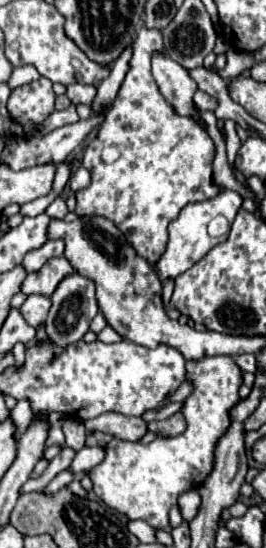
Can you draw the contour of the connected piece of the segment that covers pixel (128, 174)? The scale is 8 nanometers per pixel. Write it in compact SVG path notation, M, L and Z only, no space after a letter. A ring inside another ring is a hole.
M141 28L137 38L131 44L133 56L129 60L129 72L113 100L111 108L107 110L97 136L85 150L83 166L91 172L91 186L75 192L77 196L77 216L105 216L115 222L115 226L129 238L135 250L151 264L161 258L167 246L167 226L177 218L177 214L193 202L203 202L219 194L219 188L213 184L213 156L215 144L209 134L191 118L181 118L173 114L173 108L161 96L155 78L151 74L151 56L165 54L163 34L161 30ZM107 146L115 146L119 150L119 158L111 164L101 160L101 150Z

